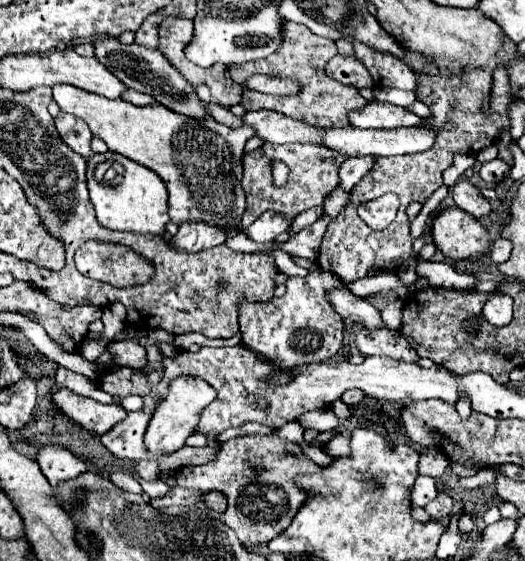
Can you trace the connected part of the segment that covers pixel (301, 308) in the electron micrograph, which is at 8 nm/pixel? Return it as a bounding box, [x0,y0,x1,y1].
[238,269,344,385]

